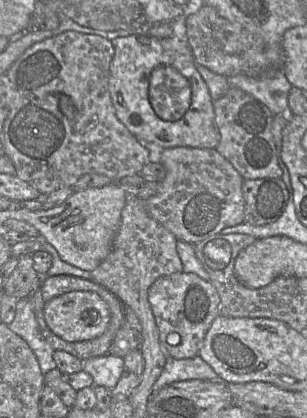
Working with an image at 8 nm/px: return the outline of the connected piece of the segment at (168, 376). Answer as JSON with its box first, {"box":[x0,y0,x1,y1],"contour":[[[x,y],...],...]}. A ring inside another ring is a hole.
{"box":[152,356,222,392],"contour":[[[200,356],[186,359],[167,357],[165,366],[153,384],[152,392],[175,382],[188,380],[222,381],[216,372]]]}

